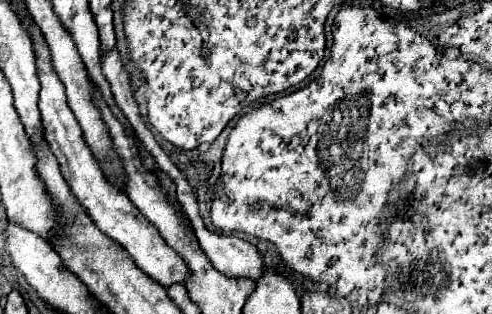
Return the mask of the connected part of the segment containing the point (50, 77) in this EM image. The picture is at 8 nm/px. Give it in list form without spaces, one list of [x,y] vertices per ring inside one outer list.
[[[29,18],[29,24],[25,24],[25,30],[29,32],[31,42],[33,42],[33,52],[35,52],[35,62],[37,62],[37,76],[39,76],[39,82],[41,82],[39,110],[41,110],[41,116],[43,116],[45,140],[49,144],[49,148],[53,150],[53,156],[57,158],[57,162],[61,166],[61,174],[63,174],[65,182],[69,184],[73,196],[77,196],[79,204],[91,216],[95,226],[103,234],[107,234],[111,240],[121,244],[129,252],[133,262],[147,276],[157,280],[161,286],[171,286],[171,284],[185,282],[185,278],[189,276],[189,268],[185,266],[181,256],[177,252],[173,252],[173,248],[169,248],[165,244],[165,240],[161,240],[161,234],[157,232],[157,228],[153,228],[153,224],[149,224],[149,220],[145,220],[145,216],[129,202],[129,198],[125,194],[111,188],[111,184],[105,180],[97,160],[93,160],[93,152],[89,152],[89,146],[85,144],[85,140],[81,136],[81,126],[77,124],[77,118],[73,116],[73,112],[69,112],[67,98],[65,98],[65,86],[61,84],[57,72],[53,72],[49,46],[45,44],[45,38],[35,28],[31,18]]]

